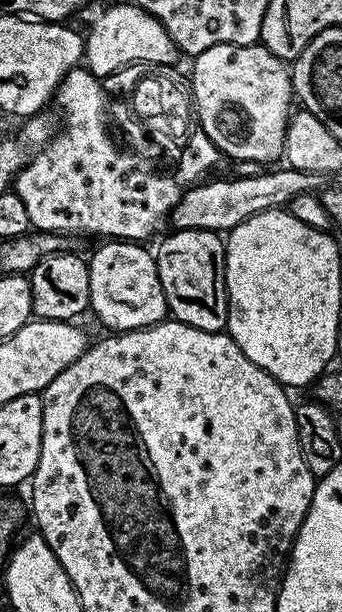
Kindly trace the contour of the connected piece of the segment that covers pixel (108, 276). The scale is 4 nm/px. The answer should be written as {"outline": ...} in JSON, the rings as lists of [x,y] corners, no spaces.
{"outline":[[[109,239],[88,260],[90,274],[90,312],[96,315],[108,330],[117,333],[133,332],[159,324],[169,315],[166,294],[158,278],[156,258],[140,242]]]}

